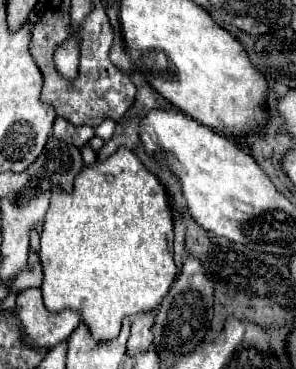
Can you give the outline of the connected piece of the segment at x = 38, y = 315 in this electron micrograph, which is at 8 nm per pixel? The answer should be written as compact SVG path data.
M27 288L17 296L17 316L23 324L23 338L35 346L53 348L67 340L79 326L77 310L49 312L41 298L41 288Z

